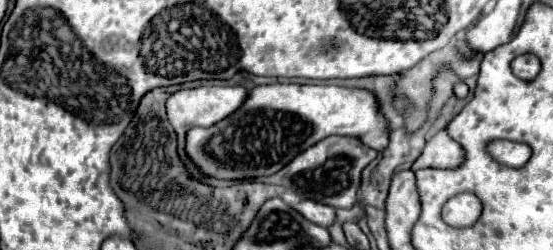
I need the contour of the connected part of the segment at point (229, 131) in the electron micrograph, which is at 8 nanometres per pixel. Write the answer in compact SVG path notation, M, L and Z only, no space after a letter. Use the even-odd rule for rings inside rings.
M271 83L257 85L249 91L245 103L231 113L229 117L217 121L211 127L193 127L187 131L185 151L187 157L205 173L215 179L257 179L265 175L273 175L283 169L293 157L297 157L303 149L315 145L317 141L329 135L355 135L365 141L365 145L383 151L389 143L389 129L385 119L379 115L379 107L375 97L365 89L347 89L335 85L297 85L297 83Z

